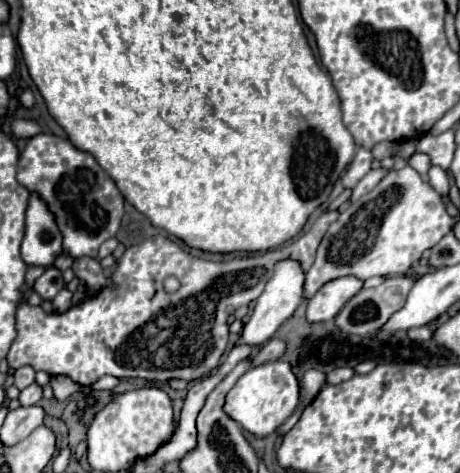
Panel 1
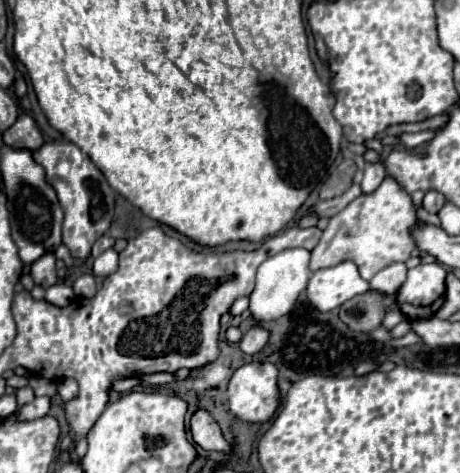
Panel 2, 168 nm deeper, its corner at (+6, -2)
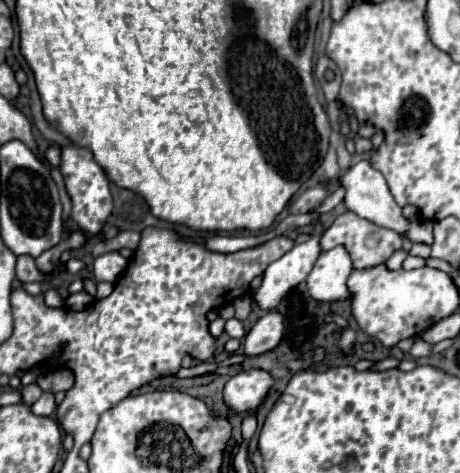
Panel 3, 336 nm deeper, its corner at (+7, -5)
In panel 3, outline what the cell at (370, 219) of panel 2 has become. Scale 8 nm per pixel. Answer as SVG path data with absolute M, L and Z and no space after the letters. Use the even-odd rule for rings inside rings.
M345 212L341 216L335 218L335 222L325 230L323 238L321 238L321 248L323 250L331 250L337 244L343 244L347 248L347 252L351 257L353 266L359 268L371 268L377 264L387 262L387 258L401 248L401 236L389 228L381 228L381 226L373 226L369 220L361 220L357 214L353 212Z

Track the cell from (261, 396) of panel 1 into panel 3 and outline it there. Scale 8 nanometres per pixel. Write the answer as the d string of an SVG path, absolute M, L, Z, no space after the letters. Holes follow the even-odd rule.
M243 370L225 384L225 402L235 412L253 412L273 386L273 378L265 370Z

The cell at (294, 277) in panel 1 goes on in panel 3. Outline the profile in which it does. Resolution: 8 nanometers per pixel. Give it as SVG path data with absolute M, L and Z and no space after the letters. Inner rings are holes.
M315 222L315 228L307 242L295 244L285 256L269 264L269 268L265 270L261 288L253 294L261 310L277 308L277 304L287 296L287 292L307 278L315 260L321 254L319 240L323 232L325 232L323 224Z

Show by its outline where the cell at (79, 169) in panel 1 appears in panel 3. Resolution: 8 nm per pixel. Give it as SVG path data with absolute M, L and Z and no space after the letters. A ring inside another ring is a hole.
M65 146L61 152L61 174L67 186L67 194L71 196L73 222L87 234L99 234L113 210L113 198L109 190L109 180L103 168L93 160L93 152L79 146Z

